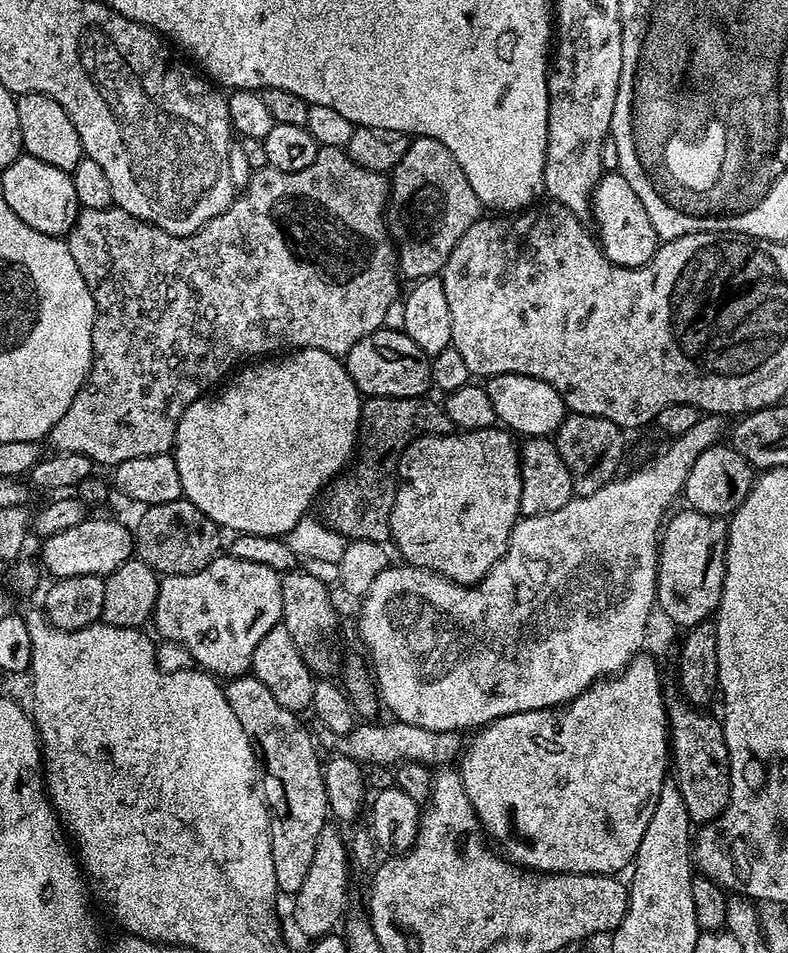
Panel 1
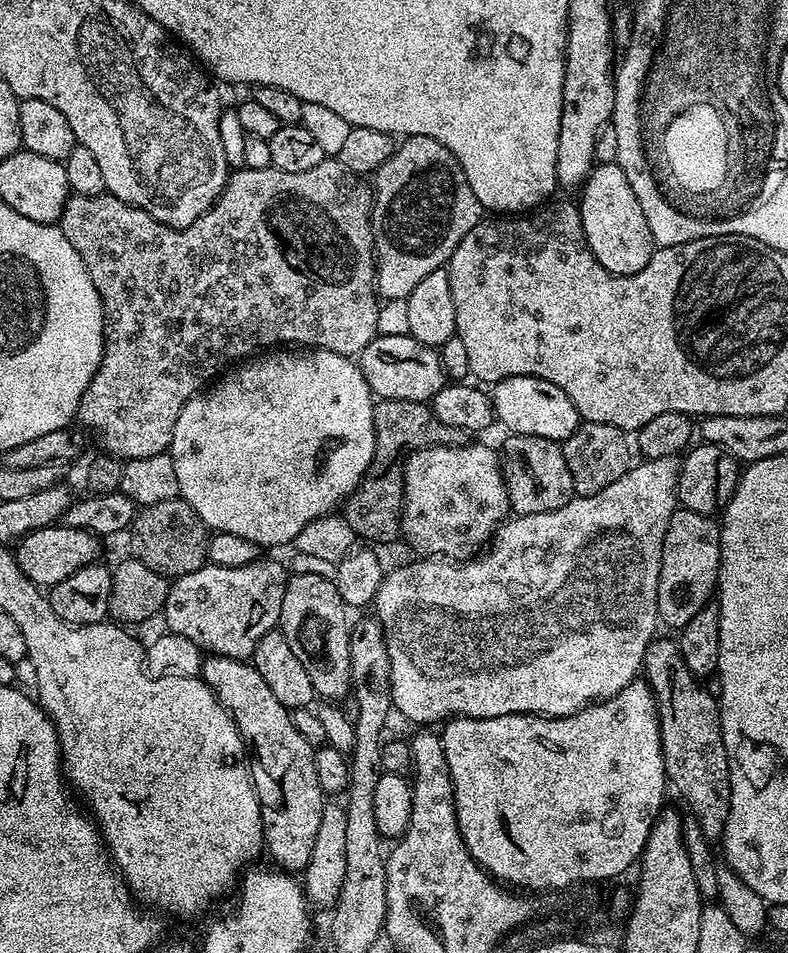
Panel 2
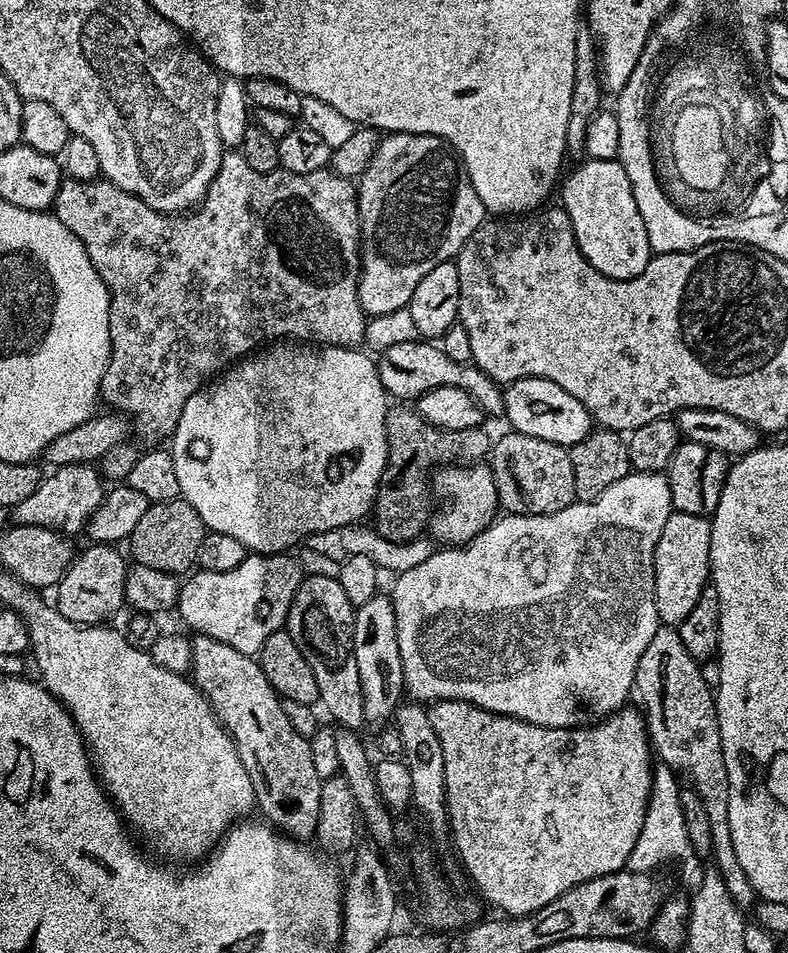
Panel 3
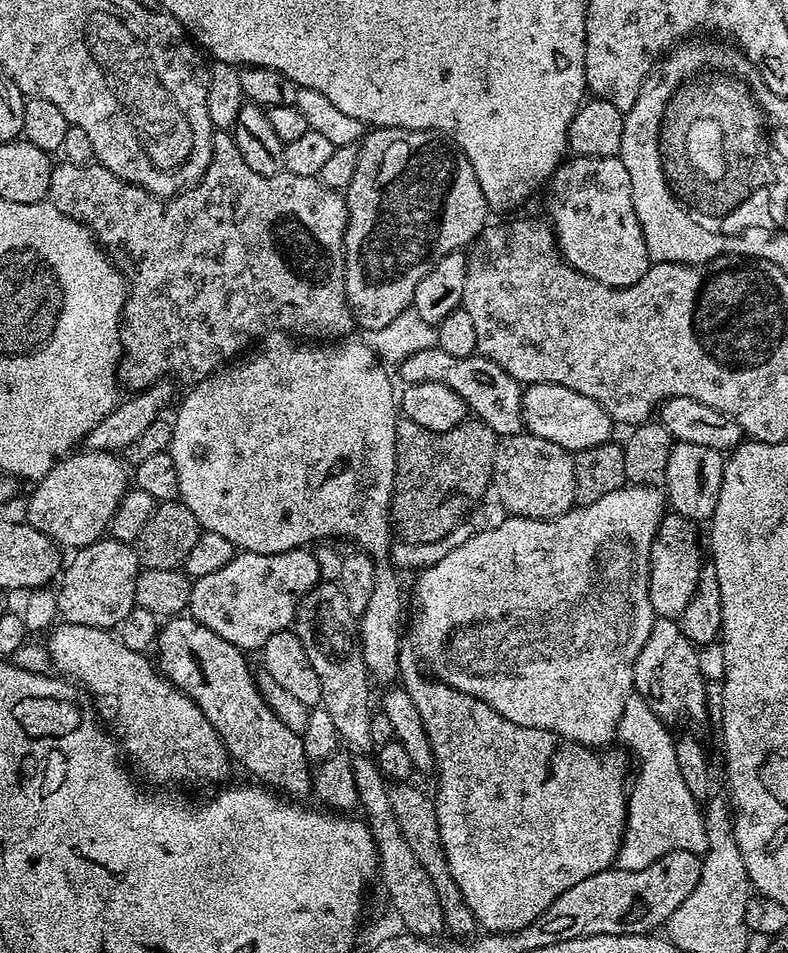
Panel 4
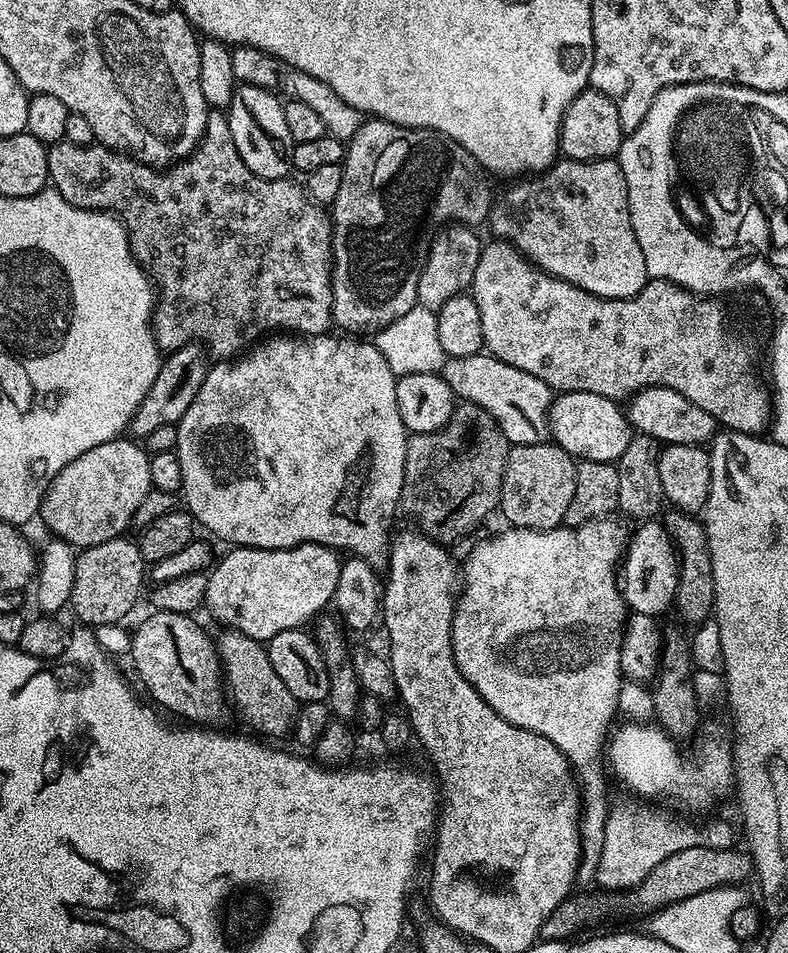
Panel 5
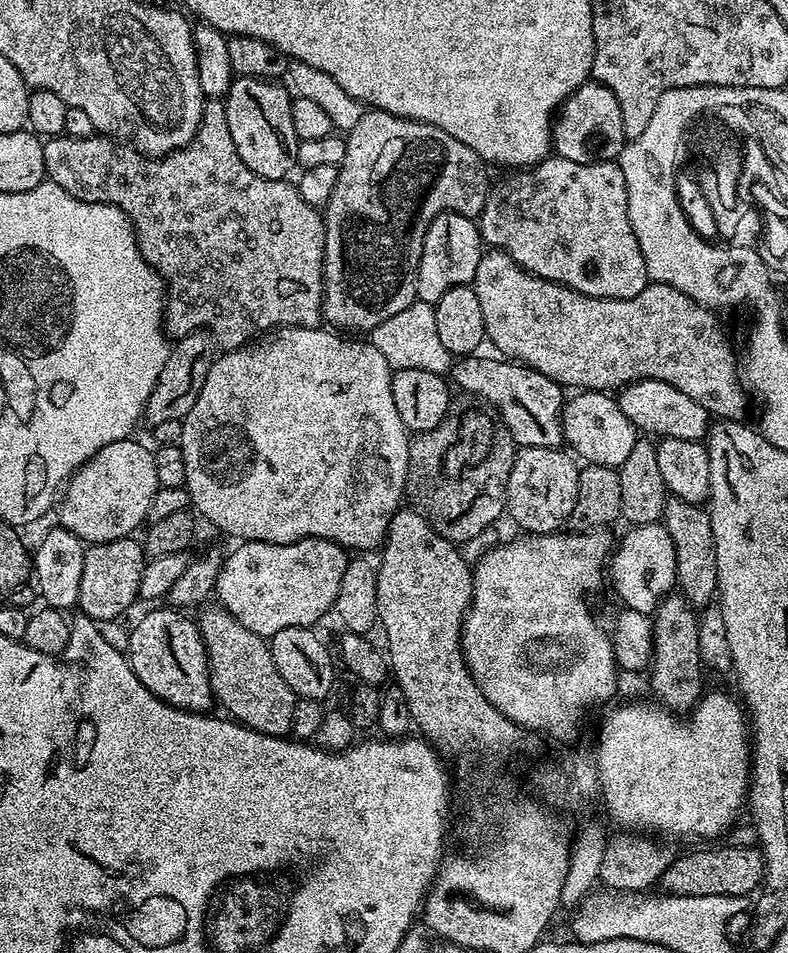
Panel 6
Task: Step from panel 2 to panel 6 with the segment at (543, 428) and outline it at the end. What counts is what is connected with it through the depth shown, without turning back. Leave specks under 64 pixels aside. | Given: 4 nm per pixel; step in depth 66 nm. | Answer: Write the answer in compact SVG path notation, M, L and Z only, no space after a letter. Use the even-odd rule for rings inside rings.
M580 390L573 396L576 397L573 400L571 397L560 413L560 425L564 428L567 447L581 461L619 470L630 450L634 450L638 429L630 422L630 418L626 418L626 414L622 414L619 399L615 395Z

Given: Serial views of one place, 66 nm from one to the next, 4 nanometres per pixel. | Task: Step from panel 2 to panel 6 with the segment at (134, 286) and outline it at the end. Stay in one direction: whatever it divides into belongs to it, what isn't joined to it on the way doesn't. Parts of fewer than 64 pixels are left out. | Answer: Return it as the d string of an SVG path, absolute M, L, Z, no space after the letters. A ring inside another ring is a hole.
M205 99L202 122L194 138L177 152L169 152L168 155L159 158L149 158L127 143L117 142L110 136L93 134L87 138L74 138L61 134L44 140L44 170L47 179L62 186L66 194L91 204L115 204L127 214L128 221L136 232L136 245L140 247L140 253L144 260L160 273L166 285L163 326L169 337L179 338L197 330L207 330L212 333L213 341L221 349L231 350L243 348L245 344L255 341L261 334L277 326L315 328L321 323L324 310L324 218L321 209L302 202L302 194L295 183L288 184L287 179L262 178L254 174L254 170L250 170L250 166L246 166L242 158L238 158L238 146L234 146L234 138L230 138L230 126L226 122L223 99Z

